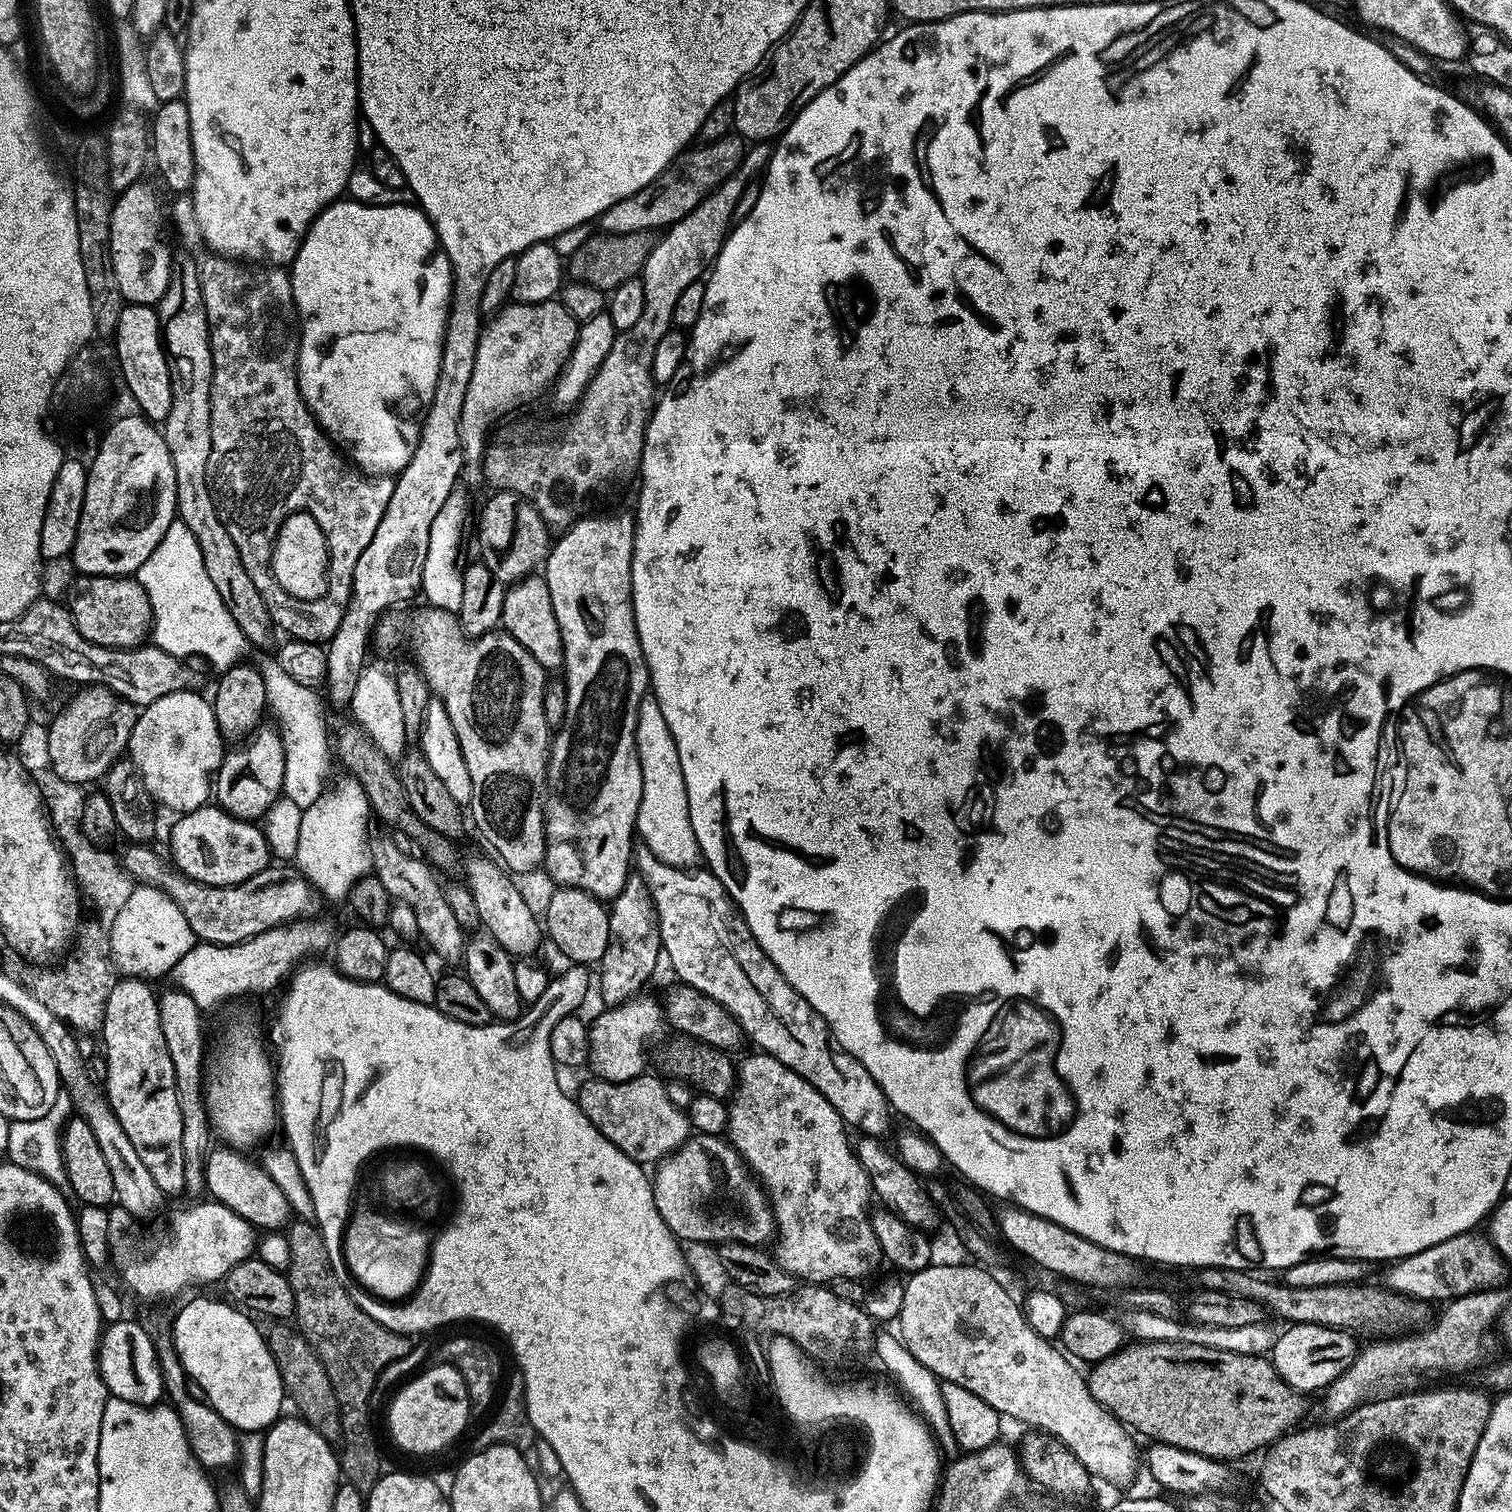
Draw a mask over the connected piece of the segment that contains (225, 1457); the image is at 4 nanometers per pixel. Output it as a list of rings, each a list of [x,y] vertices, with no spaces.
[[[161,1343],[158,1348],[158,1359],[160,1361],[160,1373],[164,1379],[164,1391],[167,1399],[172,1399],[171,1407],[174,1409],[177,1421],[186,1438],[190,1442],[190,1450],[194,1454],[194,1458],[206,1470],[212,1468],[228,1468],[232,1463],[237,1463],[238,1457],[241,1455],[240,1441],[237,1429],[226,1422],[226,1418],[222,1418],[215,1412],[211,1406],[198,1402],[197,1399],[190,1398],[188,1391],[189,1379],[184,1373],[184,1367],[180,1365],[180,1359],[175,1348],[171,1343]]]

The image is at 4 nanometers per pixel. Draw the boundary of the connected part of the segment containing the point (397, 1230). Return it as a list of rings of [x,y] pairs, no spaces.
[[[362,1208],[362,1211],[356,1213],[356,1211],[349,1217],[348,1223],[345,1225],[344,1231],[344,1261],[348,1267],[349,1272],[364,1288],[367,1288],[371,1295],[378,1297],[379,1299],[388,1302],[398,1302],[407,1299],[410,1295],[415,1293],[416,1288],[419,1287],[421,1280],[423,1279],[423,1274],[426,1270],[426,1265],[428,1257],[430,1254],[430,1242],[427,1241],[425,1236],[416,1228],[404,1224],[394,1218],[388,1217],[387,1213],[384,1212],[374,1212],[369,1208]]]

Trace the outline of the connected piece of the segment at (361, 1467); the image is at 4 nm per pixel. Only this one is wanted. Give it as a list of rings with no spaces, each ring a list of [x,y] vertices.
[[[293,1219],[287,1225],[286,1235],[290,1248],[286,1275],[294,1294],[294,1320],[299,1331],[318,1354],[322,1366],[326,1366],[330,1386],[334,1386],[334,1394],[338,1398],[340,1471],[346,1483],[354,1486],[354,1490],[367,1494],[374,1490],[382,1475],[380,1448],[372,1433],[372,1416],[368,1413],[368,1403],[372,1400],[372,1391],[375,1390],[380,1375],[391,1364],[396,1364],[403,1356],[411,1354],[413,1337],[390,1330],[382,1326],[382,1322],[374,1322],[370,1314],[354,1306],[354,1298],[350,1298],[346,1290],[342,1290],[342,1282],[338,1282],[338,1278],[334,1278],[330,1270],[322,1236],[312,1220]]]

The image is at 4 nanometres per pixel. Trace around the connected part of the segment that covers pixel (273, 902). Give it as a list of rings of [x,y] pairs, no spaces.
[[[130,844],[120,863],[139,885],[160,889],[177,904],[199,941],[207,944],[230,945],[248,940],[268,929],[287,925],[302,915],[312,904],[313,887],[299,869],[292,866],[270,866],[240,884],[212,887],[198,883],[171,868],[152,847]]]

